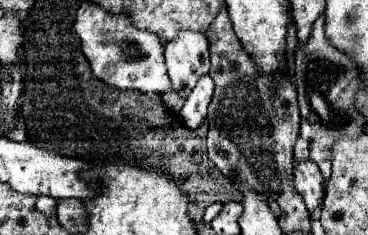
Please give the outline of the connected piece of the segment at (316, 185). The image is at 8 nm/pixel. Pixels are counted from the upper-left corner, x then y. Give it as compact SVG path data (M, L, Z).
M313 161L295 163L295 187L301 193L307 209L311 213L317 211L321 205L325 187L323 187L323 175Z

